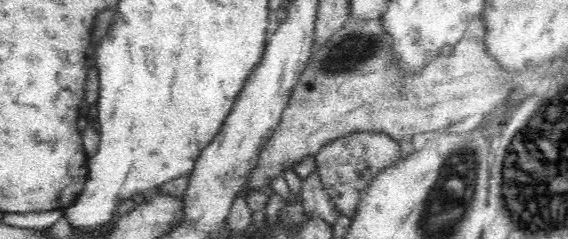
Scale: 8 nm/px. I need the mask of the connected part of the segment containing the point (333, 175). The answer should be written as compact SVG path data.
M350 134L324 146L315 155L316 167L320 171L326 191L342 215L354 216L360 202L364 200L371 182L384 170L402 162L399 142L388 134Z

